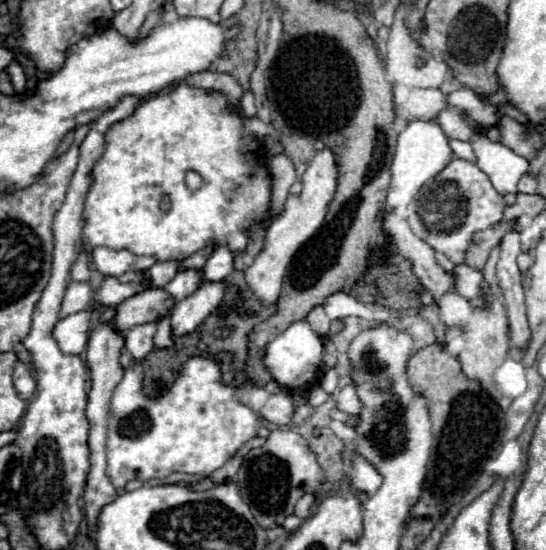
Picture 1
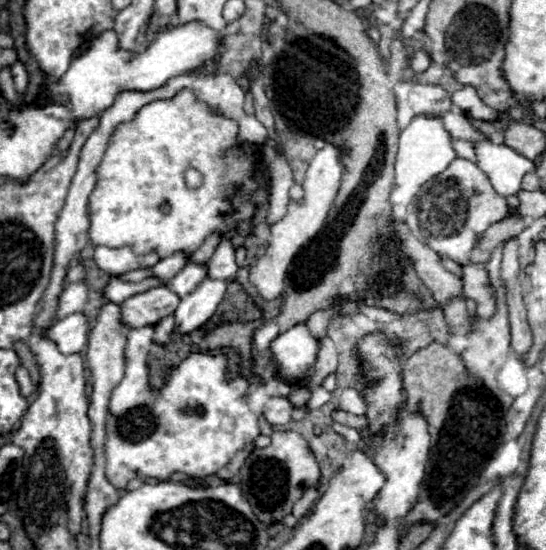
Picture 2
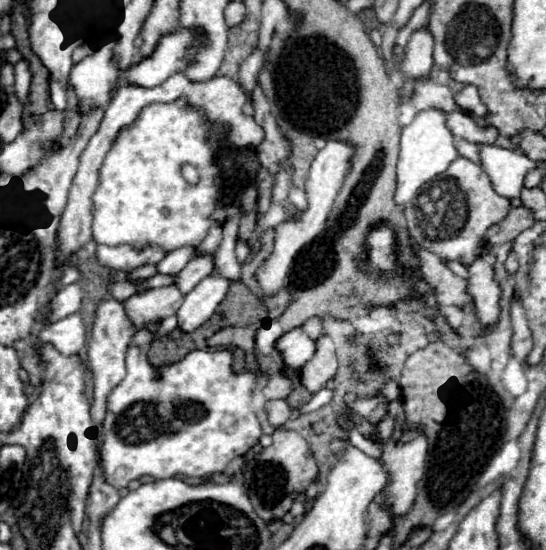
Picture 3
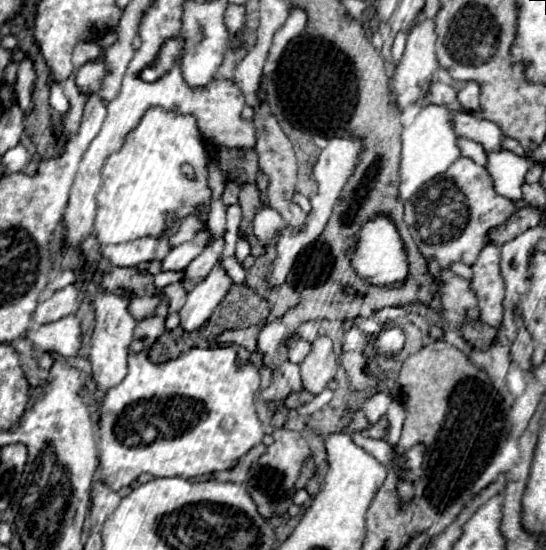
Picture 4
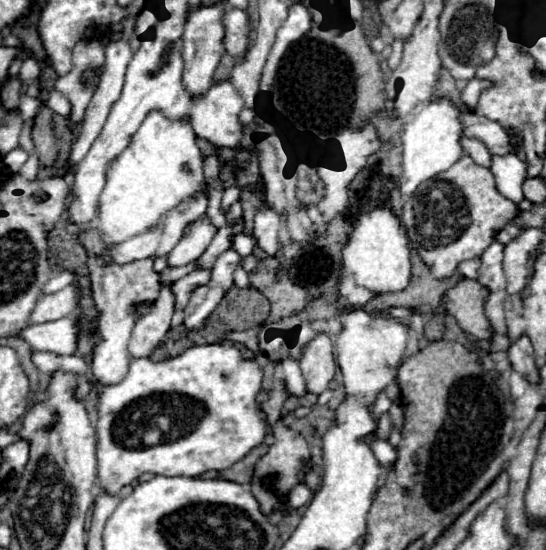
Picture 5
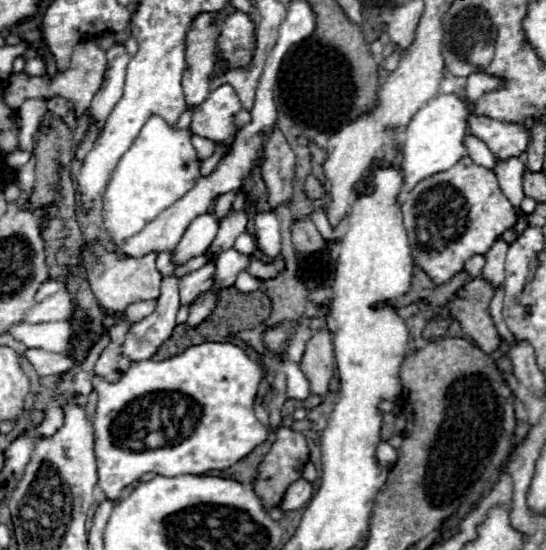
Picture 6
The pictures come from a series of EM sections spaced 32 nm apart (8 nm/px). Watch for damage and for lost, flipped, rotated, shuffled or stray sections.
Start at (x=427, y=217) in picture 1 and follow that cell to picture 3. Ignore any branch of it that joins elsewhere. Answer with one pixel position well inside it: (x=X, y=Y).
(x=450, y=216)

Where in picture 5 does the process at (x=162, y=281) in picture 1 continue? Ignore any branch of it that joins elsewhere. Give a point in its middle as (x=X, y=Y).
(x=202, y=232)

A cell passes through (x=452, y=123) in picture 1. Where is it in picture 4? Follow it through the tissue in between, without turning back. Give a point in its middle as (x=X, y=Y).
(x=468, y=126)

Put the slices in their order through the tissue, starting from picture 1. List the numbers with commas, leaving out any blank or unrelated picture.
1, 2, 3, 4, 5, 6

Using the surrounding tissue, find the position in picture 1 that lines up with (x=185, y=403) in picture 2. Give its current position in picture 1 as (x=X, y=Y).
(x=185, y=403)

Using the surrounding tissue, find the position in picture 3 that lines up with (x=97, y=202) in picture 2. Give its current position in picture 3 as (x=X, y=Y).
(x=97, y=202)

